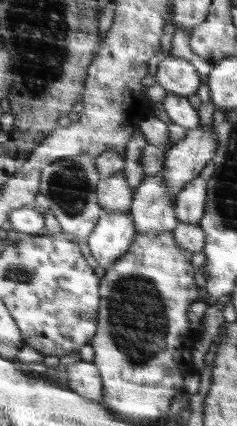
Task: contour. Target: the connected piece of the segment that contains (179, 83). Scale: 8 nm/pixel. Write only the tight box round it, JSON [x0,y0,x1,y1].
[156,55,201,96]

